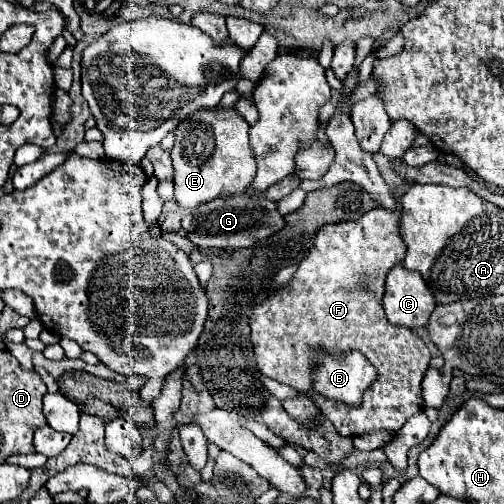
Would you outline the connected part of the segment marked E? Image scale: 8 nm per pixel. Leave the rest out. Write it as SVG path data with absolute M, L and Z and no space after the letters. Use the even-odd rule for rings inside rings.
M234 107L228 109L204 109L184 119L176 129L176 143L172 147L172 167L174 167L174 199L180 207L198 207L222 195L244 193L256 177L256 159L248 143L250 125L238 117Z

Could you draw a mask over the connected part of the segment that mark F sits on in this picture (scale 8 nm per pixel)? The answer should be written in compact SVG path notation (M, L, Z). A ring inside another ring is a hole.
M400 205L396 209L376 207L364 213L356 221L324 225L320 233L312 237L312 247L308 249L306 257L298 263L298 269L292 275L292 279L286 285L278 287L272 293L272 297L268 297L252 313L250 337L254 343L254 353L256 353L260 373L308 395L314 401L314 405L322 411L322 415L330 419L336 431L344 437L354 437L360 433L372 433L382 429L388 429L388 431L402 429L402 425L412 415L424 409L420 383L430 363L430 351L412 329L392 325L386 319L386 313L382 307L386 273L394 265L402 263L406 253L406 243L402 241L402 235L400 235L400 215L402 215ZM316 349L324 353L332 353L334 357L336 353L360 351L376 367L380 381L374 379L374 383L364 391L362 401L358 405L346 405L340 401L326 399L312 389L312 373L314 373L312 367L314 367L314 361L318 361L318 355L314 353Z

